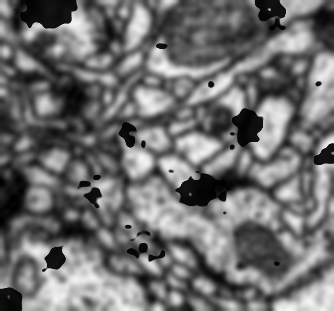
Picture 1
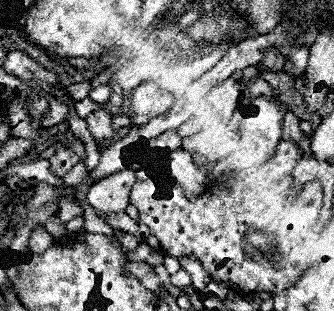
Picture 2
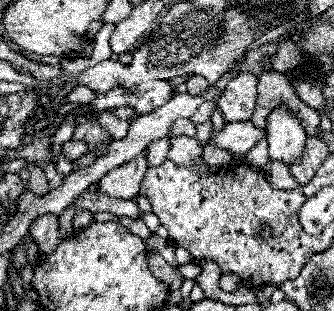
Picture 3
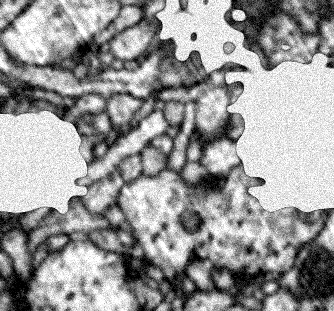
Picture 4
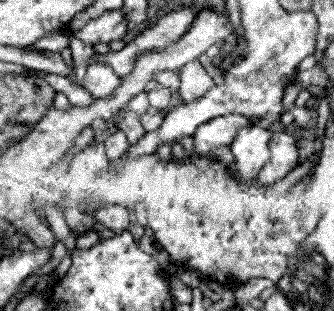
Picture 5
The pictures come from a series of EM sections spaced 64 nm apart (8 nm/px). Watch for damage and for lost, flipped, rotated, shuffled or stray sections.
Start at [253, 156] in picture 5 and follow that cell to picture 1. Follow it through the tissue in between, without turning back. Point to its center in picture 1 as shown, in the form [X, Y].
[267, 129]

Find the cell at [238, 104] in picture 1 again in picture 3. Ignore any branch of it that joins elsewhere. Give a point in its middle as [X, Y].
[239, 104]

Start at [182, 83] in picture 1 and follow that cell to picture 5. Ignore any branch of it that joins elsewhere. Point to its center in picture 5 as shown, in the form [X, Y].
[160, 97]

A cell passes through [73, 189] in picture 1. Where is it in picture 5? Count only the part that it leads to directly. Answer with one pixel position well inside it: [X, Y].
[84, 169]

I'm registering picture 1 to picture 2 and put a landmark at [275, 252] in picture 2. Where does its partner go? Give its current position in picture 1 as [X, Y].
[268, 248]

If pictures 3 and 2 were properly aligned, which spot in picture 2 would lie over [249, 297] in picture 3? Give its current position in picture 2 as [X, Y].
[239, 307]

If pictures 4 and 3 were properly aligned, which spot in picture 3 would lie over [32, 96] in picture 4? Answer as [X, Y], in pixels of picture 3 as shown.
[25, 88]

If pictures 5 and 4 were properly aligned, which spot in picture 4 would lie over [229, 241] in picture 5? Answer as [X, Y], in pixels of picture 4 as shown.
[238, 233]

